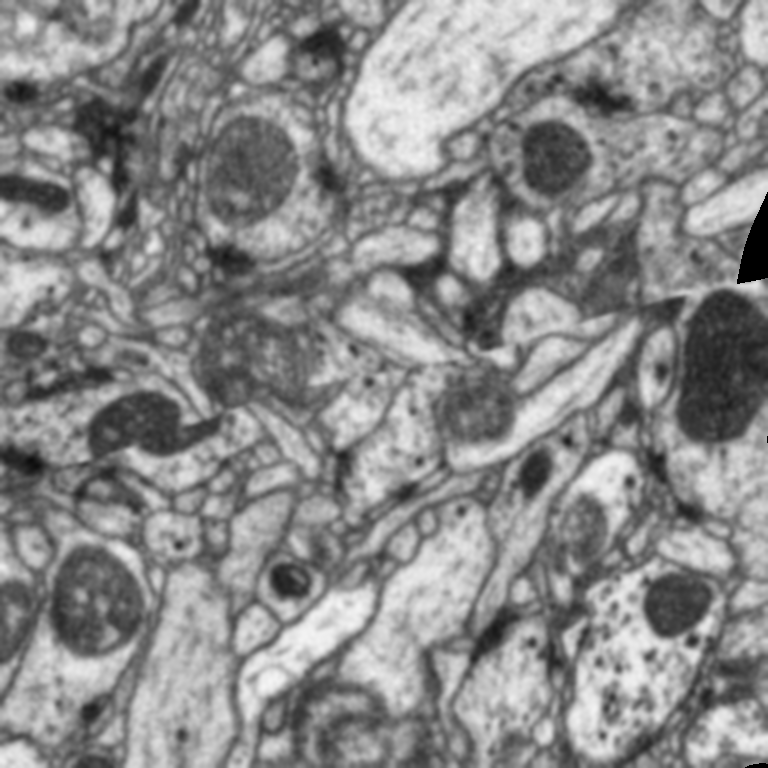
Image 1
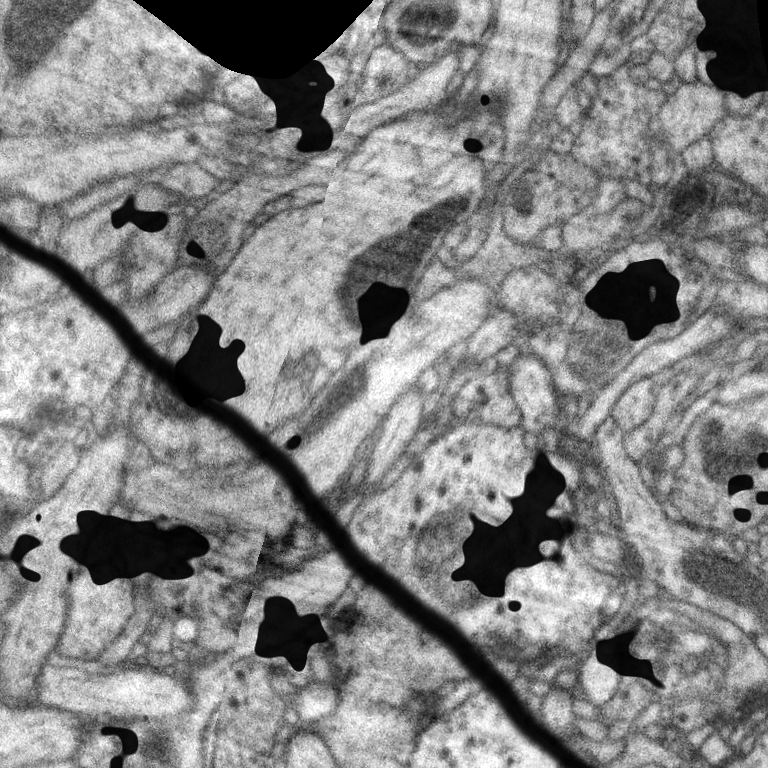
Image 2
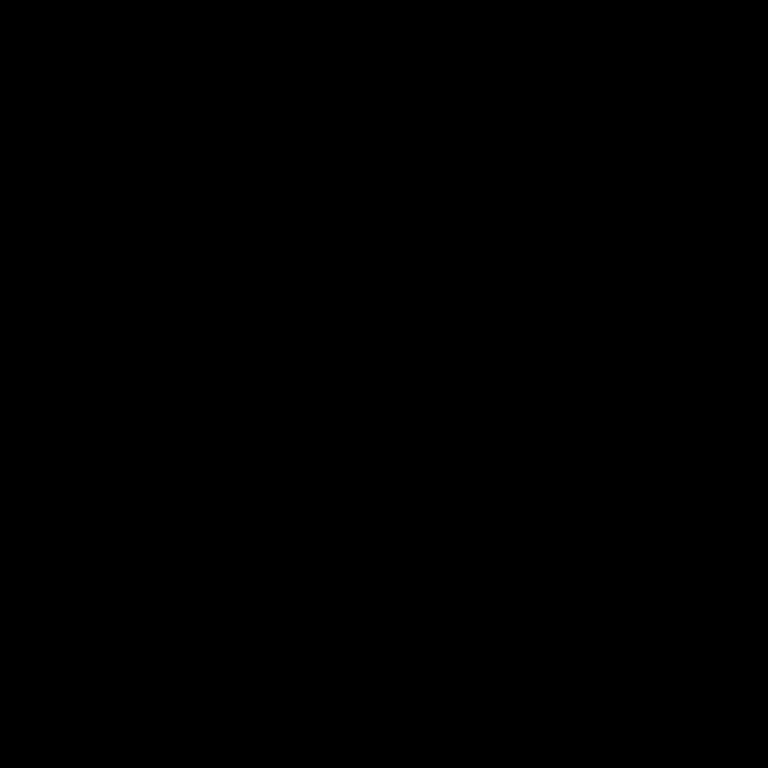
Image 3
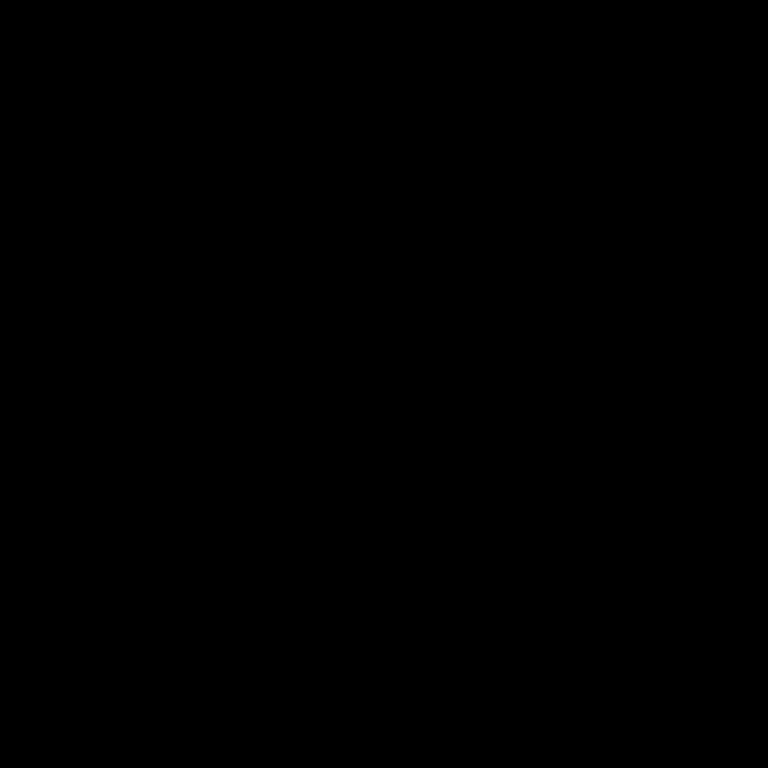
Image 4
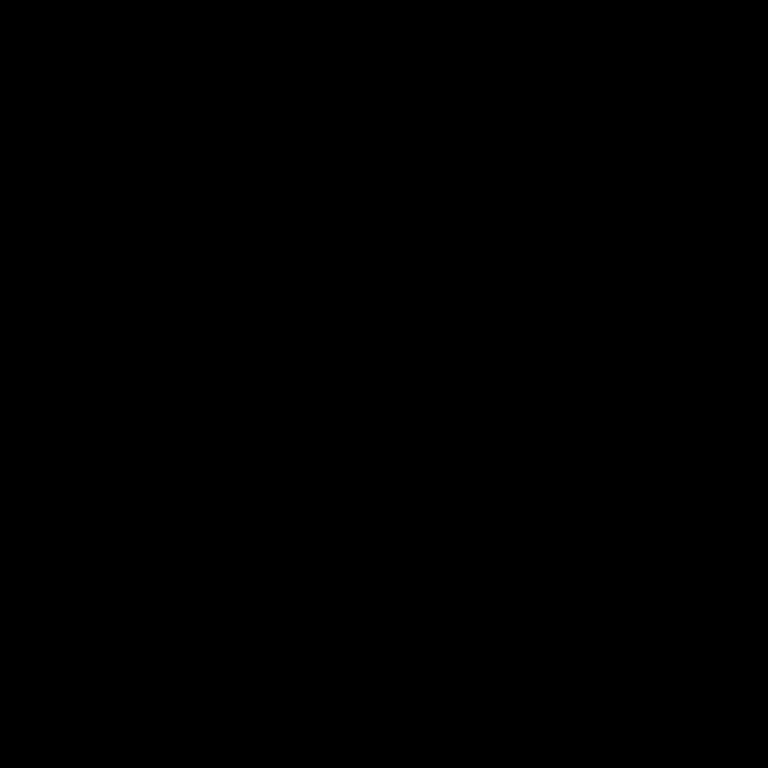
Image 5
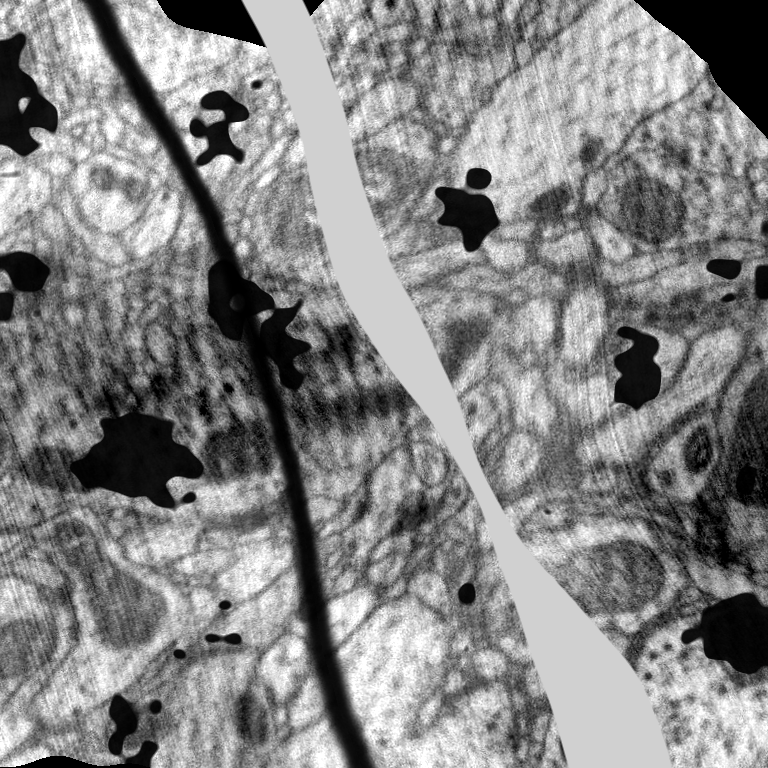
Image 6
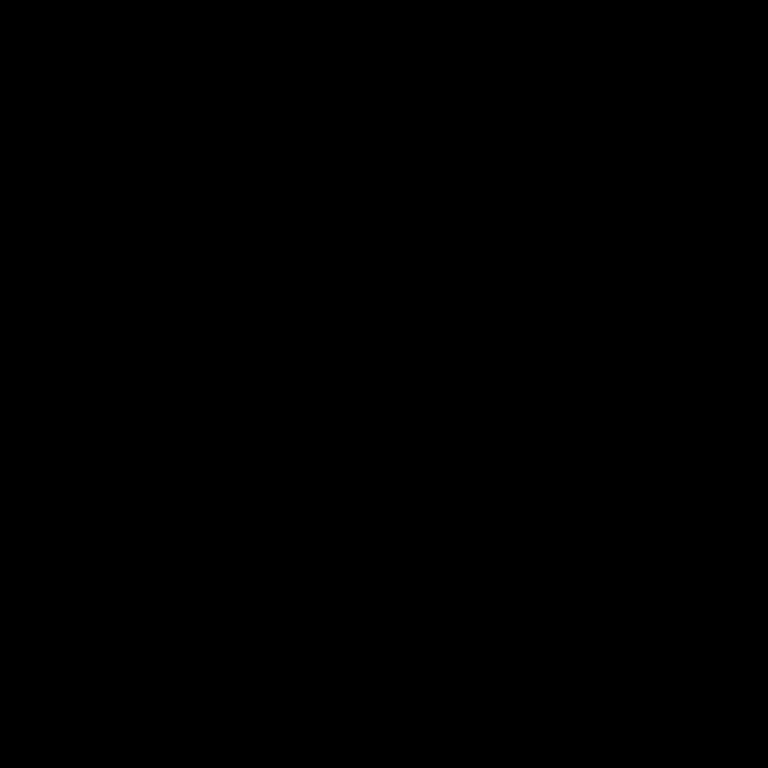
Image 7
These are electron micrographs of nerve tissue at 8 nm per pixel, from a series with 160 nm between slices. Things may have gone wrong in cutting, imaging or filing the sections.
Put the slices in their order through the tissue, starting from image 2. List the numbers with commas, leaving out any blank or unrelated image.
2, 6, 1

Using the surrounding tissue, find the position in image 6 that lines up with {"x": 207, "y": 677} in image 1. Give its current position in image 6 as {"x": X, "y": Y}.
{"x": 232, "y": 684}

